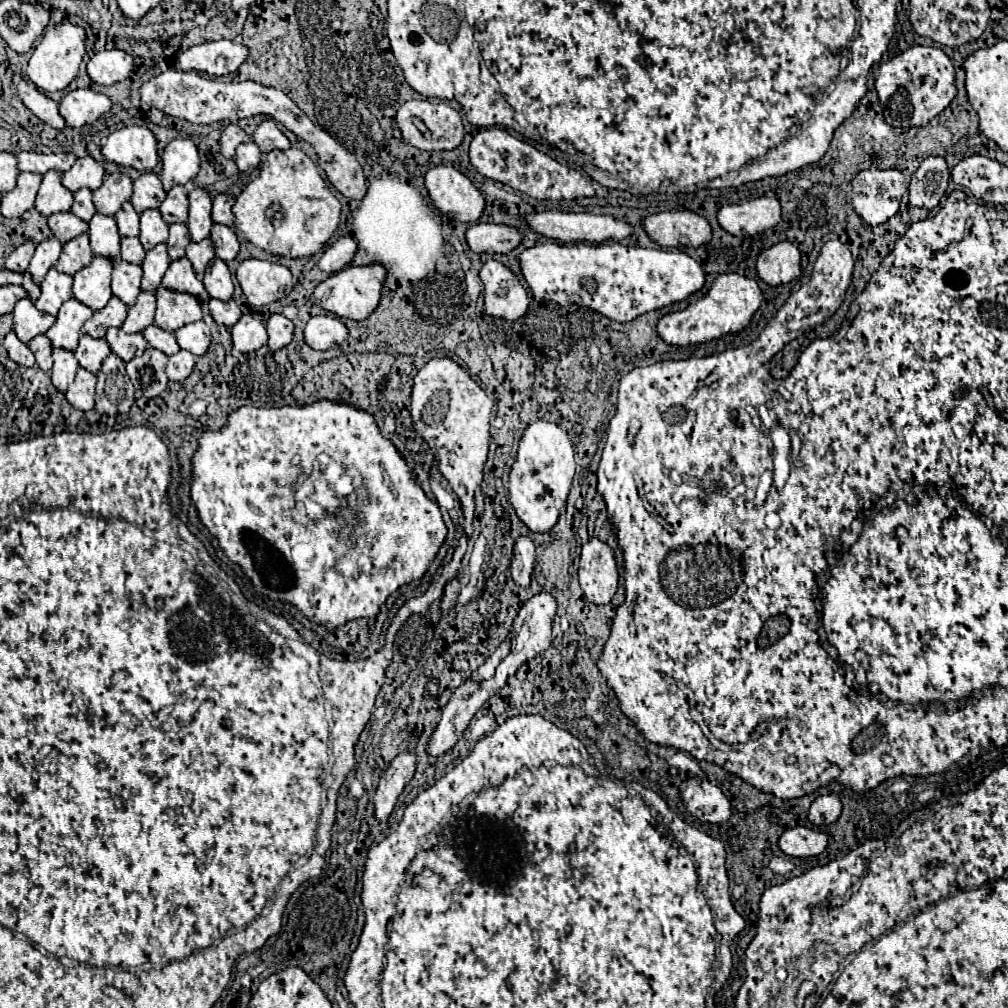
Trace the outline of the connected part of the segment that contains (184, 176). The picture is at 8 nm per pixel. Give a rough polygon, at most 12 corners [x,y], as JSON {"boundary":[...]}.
{"boundary":[[190,138],[164,148],[160,180],[166,192],[200,170]]}

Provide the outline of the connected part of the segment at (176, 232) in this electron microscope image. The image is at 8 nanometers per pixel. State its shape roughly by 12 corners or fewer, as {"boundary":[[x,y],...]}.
{"boundary":[[172,224],[166,240],[168,258],[182,258],[188,244],[186,224]]}

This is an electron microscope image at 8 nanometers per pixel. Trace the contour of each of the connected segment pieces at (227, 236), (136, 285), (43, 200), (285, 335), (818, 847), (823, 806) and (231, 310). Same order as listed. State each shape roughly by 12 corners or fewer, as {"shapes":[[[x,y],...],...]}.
{"shapes":[[[214,224],[216,256],[228,262],[238,254],[232,228]],[[120,260],[112,294],[126,306],[140,294],[140,266]],[[56,170],[42,176],[34,208],[46,218],[66,212],[74,194]],[[282,314],[266,322],[268,348],[290,344],[294,324]],[[796,826],[778,838],[782,854],[792,858],[818,856],[828,834]],[[818,796],[808,810],[814,826],[832,824],[842,812],[838,796]],[[210,300],[214,322],[234,326],[242,316],[234,300]]]}

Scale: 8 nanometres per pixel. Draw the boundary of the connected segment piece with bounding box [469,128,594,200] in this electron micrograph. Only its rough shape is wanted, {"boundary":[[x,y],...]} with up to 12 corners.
{"boundary":[[506,130],[478,132],[482,176],[536,200],[594,196],[590,178]]}

